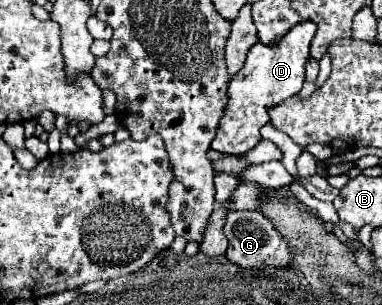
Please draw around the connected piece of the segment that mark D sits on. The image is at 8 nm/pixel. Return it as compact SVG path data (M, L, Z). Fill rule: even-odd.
M299 22L291 28L279 46L265 46L257 42L247 56L245 66L231 78L229 84L229 104L225 108L225 116L219 124L217 136L211 142L211 148L221 154L235 154L241 156L249 152L259 140L259 130L263 124L269 122L269 108L285 102L287 98L295 96L305 80L305 62L309 60L309 42L315 36L317 26L313 22Z

